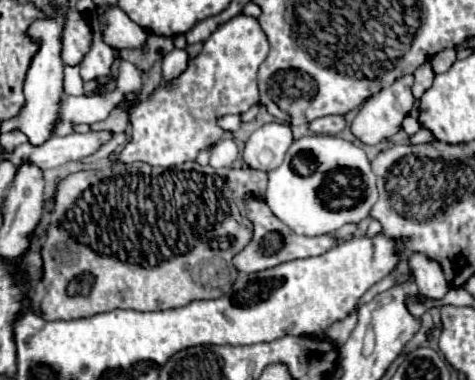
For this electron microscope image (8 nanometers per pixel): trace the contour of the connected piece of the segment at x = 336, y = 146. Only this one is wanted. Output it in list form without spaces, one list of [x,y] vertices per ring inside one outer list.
[[[305,136],[291,144],[281,166],[269,172],[265,200],[271,212],[303,236],[331,234],[347,222],[361,222],[377,202],[375,174],[363,148],[337,136]]]

